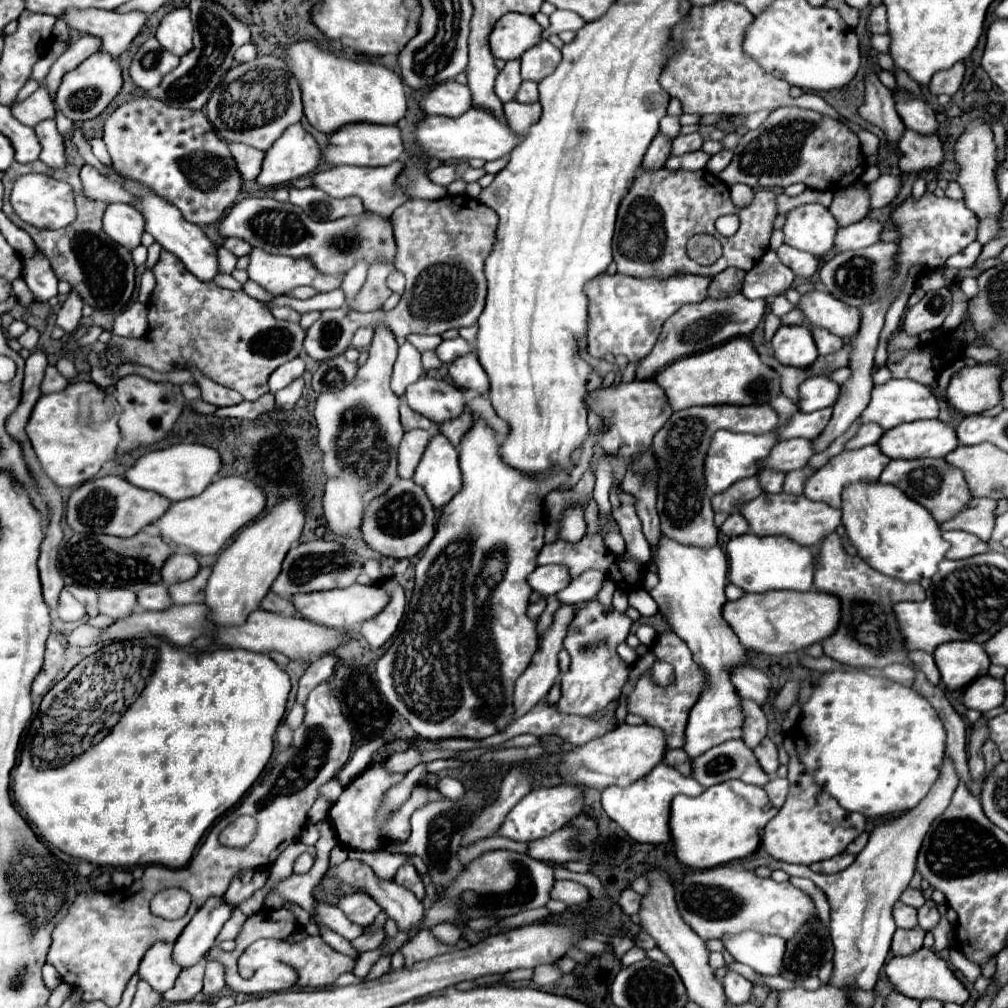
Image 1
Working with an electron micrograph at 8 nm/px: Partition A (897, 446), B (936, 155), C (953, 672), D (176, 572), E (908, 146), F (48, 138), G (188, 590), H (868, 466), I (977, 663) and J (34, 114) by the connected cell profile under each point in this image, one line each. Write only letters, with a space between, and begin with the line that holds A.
A
B E
C I
D
F
G
H
J

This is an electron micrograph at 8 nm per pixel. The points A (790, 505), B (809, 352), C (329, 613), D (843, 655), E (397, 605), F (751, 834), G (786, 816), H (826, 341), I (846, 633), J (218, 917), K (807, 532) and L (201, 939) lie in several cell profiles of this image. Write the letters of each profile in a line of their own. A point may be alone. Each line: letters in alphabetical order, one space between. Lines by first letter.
A K
B
C
D I
E
F
G
H
J L

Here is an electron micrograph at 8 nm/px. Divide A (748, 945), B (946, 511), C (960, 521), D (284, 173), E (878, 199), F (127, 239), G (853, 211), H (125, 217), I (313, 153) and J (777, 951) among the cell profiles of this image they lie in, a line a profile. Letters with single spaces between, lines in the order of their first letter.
A J
B
C
D I
E
F H
G

